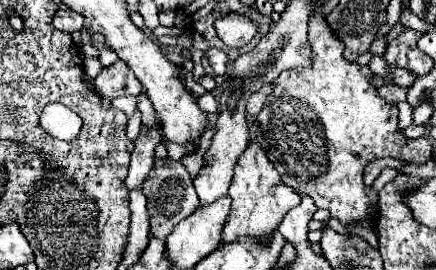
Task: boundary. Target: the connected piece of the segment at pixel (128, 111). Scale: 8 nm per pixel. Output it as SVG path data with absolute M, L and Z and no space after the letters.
M127 95L127 97L117 97L117 99L113 101L113 107L121 109L127 117L131 117L131 115L137 111L137 103L139 103L139 97Z

